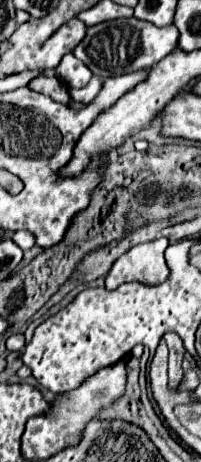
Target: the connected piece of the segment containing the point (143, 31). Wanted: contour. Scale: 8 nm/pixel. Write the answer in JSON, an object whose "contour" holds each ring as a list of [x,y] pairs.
{"contour":[[[134,17],[114,19],[114,21],[104,21],[94,27],[88,27],[84,39],[74,47],[72,55],[78,57],[94,75],[106,79],[106,77],[152,67],[154,63],[158,63],[162,57],[166,57],[176,49],[178,35],[180,33],[174,25],[156,27],[148,21],[140,21]]]}

